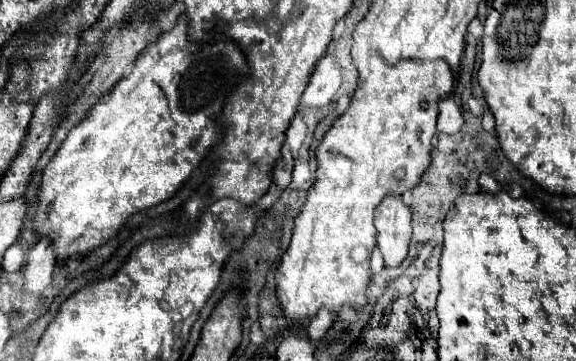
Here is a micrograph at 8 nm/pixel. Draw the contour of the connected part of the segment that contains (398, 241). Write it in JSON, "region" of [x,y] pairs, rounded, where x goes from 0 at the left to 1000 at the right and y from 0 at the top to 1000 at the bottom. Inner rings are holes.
{"region":[[[693,540],[668,546],[651,579],[655,679],[672,740],[693,740],[710,695],[714,579]]]}

